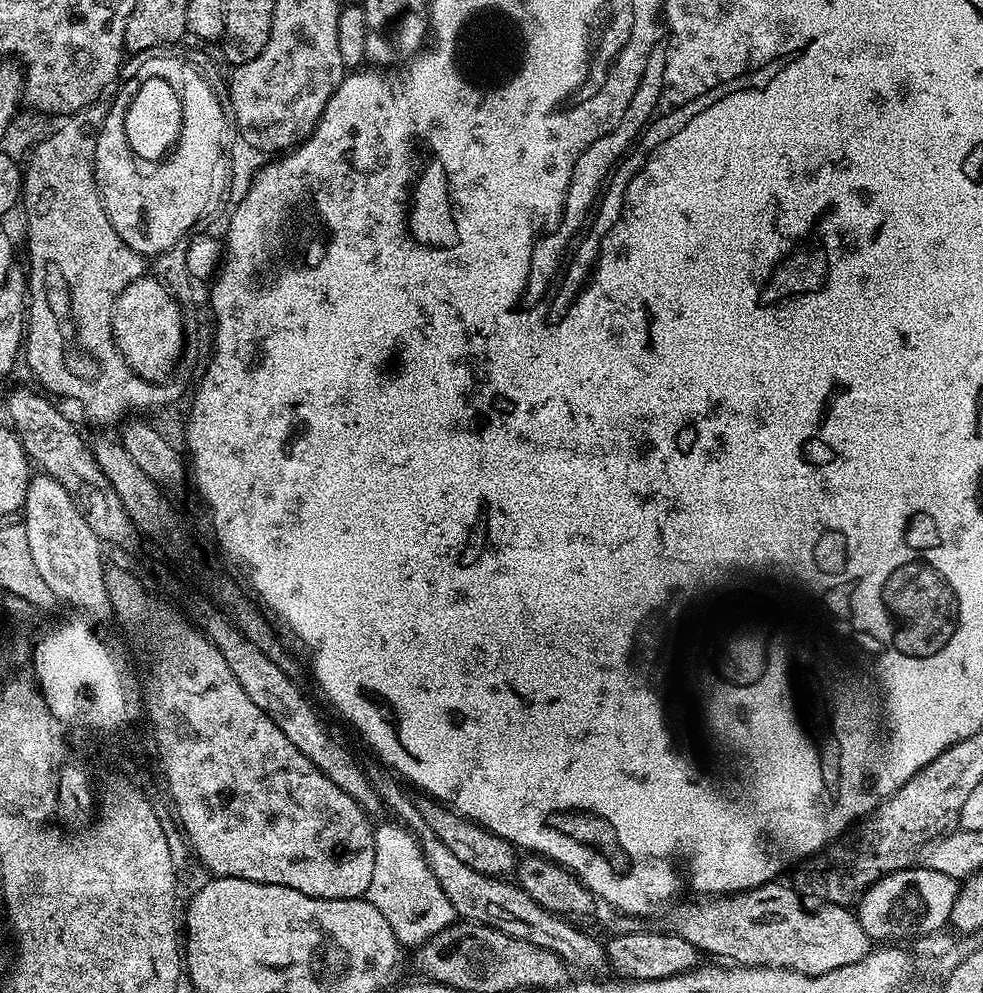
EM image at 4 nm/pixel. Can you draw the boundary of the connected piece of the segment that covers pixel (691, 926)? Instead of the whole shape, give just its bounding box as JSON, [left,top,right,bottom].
[667,882,870,976]

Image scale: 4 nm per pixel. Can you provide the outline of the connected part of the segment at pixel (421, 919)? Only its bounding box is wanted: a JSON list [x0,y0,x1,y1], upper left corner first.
[368,822,457,946]

